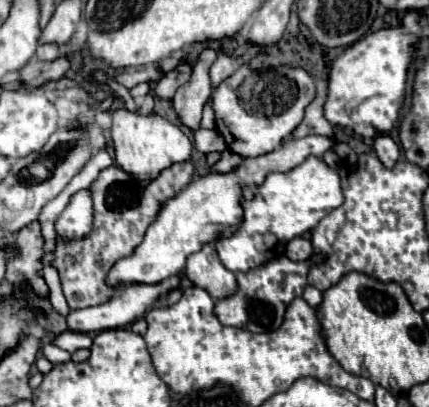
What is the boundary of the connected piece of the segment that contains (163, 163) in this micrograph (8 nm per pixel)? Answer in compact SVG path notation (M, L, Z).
M119 109L113 113L113 145L115 145L115 165L131 175L141 187L147 187L159 173L171 167L177 161L187 161L191 155L191 141L183 135L183 131L169 123L163 117L147 115L141 117L139 113L131 113L127 109Z

